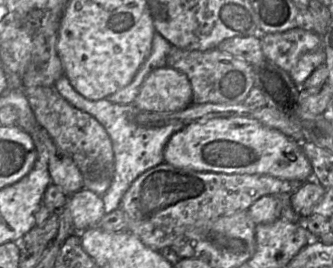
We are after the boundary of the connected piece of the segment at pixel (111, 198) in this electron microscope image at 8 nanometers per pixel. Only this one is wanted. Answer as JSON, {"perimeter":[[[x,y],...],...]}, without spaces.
{"perimeter":[[[63,75],[54,83],[55,90],[73,107],[89,114],[106,130],[114,154],[114,166],[111,183],[101,196],[104,213],[110,213],[120,207],[120,202],[132,182],[142,173],[164,163],[164,149],[171,136],[180,131],[186,124],[172,122],[161,127],[143,127],[136,123],[135,117],[141,112],[133,103],[115,104],[101,100],[89,100],[80,95]]]}

